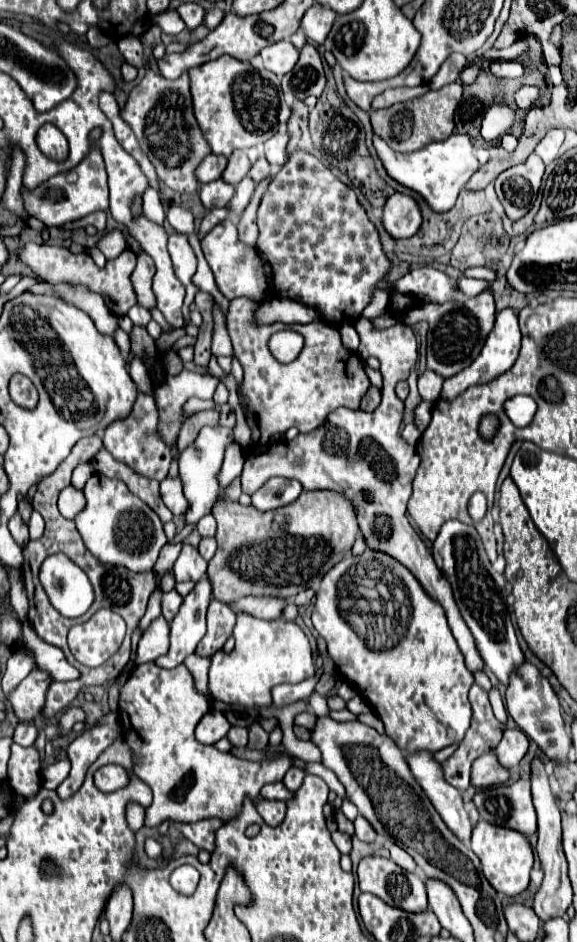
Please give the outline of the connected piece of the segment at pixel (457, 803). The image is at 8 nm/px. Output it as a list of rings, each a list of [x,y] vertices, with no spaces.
[[[419,751],[415,755],[407,755],[407,763],[431,799],[437,813],[443,817],[445,825],[463,841],[471,839],[471,819],[463,807],[463,799],[455,787],[451,787],[441,773],[441,765],[433,759],[429,751]]]

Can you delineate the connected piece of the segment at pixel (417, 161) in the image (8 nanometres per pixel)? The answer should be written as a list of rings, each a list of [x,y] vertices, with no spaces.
[[[373,135],[373,147],[377,149],[377,155],[387,175],[395,179],[397,183],[405,185],[407,189],[419,193],[427,201],[427,205],[437,213],[443,213],[455,205],[459,191],[467,185],[471,175],[479,169],[475,149],[467,135],[451,135],[445,141],[429,143],[423,149],[413,153],[397,153],[385,141],[381,141],[379,135]]]

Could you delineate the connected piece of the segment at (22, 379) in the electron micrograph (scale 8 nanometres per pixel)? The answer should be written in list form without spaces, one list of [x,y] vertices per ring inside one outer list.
[[[15,375],[11,379],[9,391],[11,391],[11,397],[14,397],[13,401],[19,406],[33,409],[38,403],[37,389],[31,383],[31,379],[27,379],[25,375]]]

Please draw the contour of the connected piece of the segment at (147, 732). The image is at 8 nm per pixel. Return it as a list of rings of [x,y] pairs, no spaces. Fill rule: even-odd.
[[[143,663],[133,669],[123,685],[119,697],[123,739],[133,753],[135,775],[153,791],[153,803],[145,809],[145,827],[157,827],[163,821],[195,823],[209,817],[229,821],[239,813],[245,797],[255,799],[265,783],[281,781],[291,767],[291,757],[283,745],[277,749],[267,747],[269,751],[281,751],[283,757],[263,763],[247,763],[233,753],[201,745],[194,732],[199,719],[209,711],[207,703],[195,691],[193,677],[185,665],[163,669],[155,663]],[[253,765],[255,769],[251,769]]]

